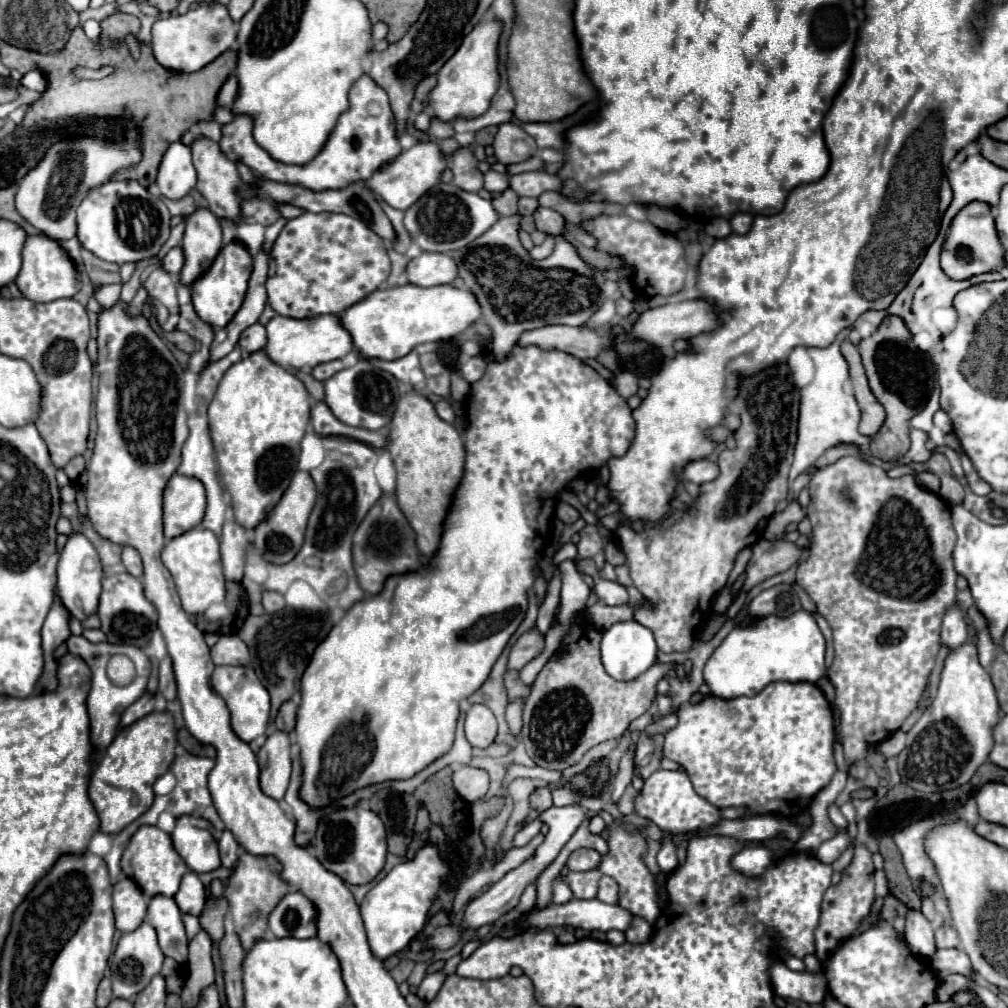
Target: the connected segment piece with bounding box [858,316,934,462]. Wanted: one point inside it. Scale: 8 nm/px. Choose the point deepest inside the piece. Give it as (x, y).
(901, 377)

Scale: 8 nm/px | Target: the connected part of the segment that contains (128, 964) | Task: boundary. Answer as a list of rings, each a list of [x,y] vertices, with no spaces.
[[[142,922],[134,932],[122,934],[122,938],[118,940],[116,950],[114,950],[112,958],[110,958],[114,996],[132,1000],[140,990],[144,990],[144,986],[148,986],[152,976],[160,972],[162,962],[164,962],[164,954],[162,954],[160,946],[158,946],[156,932],[152,930],[152,926],[148,922]]]

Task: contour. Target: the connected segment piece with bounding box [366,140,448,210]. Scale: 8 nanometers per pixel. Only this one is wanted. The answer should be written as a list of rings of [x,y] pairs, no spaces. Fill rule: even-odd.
[[[434,140],[418,142],[410,150],[402,152],[392,164],[380,168],[366,184],[374,194],[380,194],[390,206],[398,210],[408,210],[408,206],[412,206],[422,194],[426,194],[434,184],[440,182],[440,176],[446,170],[446,166],[448,166],[448,158],[440,150],[438,142]]]

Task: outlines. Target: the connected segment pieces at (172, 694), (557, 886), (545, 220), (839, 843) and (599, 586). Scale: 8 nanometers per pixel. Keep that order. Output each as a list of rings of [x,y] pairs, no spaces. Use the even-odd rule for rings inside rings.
[[[164,656],[162,662],[160,662],[160,686],[158,686],[158,692],[166,700],[176,698],[176,680],[174,680],[174,670],[172,670],[172,660],[168,656]]]
[[[554,880],[554,904],[566,904],[572,898],[572,892],[568,888],[566,882],[562,880]]]
[[[540,206],[534,212],[534,222],[536,222],[536,228],[546,234],[558,234],[564,230],[564,218],[556,210],[550,210],[550,208]]]
[[[844,830],[844,834],[838,832],[834,838],[826,840],[826,842],[818,848],[816,858],[818,858],[820,862],[824,862],[824,864],[832,864],[832,862],[848,848],[848,844],[850,844],[850,834],[848,834],[848,830]]]
[[[598,574],[594,576],[594,590],[598,594],[598,598],[604,602],[604,604],[610,604],[610,606],[616,606],[616,604],[626,604],[628,602],[628,592],[622,584],[618,582],[610,582],[610,580],[602,580]]]

